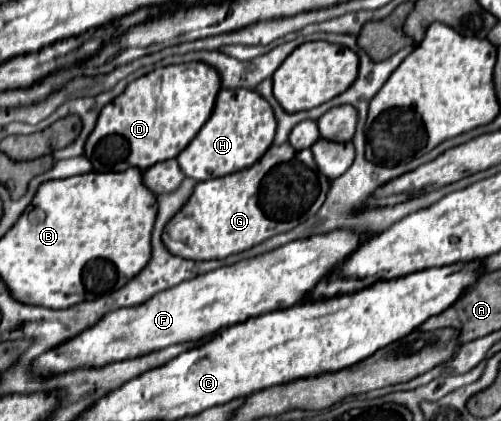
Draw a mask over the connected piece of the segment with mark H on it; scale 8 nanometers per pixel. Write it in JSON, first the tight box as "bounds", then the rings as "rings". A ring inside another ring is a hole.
{"bounds":[177,91,277,181],"rings":[[[221,91],[217,95],[213,115],[189,147],[177,155],[177,163],[187,177],[197,181],[225,177],[257,163],[257,159],[261,159],[261,155],[265,155],[273,145],[275,133],[277,119],[273,115],[273,107],[269,107],[263,95],[257,95],[257,91]]]}

